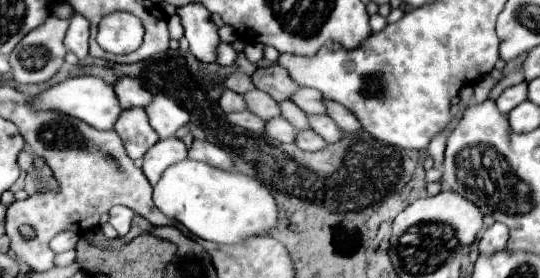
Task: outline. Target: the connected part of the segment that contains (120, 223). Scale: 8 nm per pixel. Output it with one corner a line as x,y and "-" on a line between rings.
113,206
109,210
109,222
113,224
113,228
119,232
119,236
125,236
131,228
131,218
133,218
133,210
125,208
125,206

